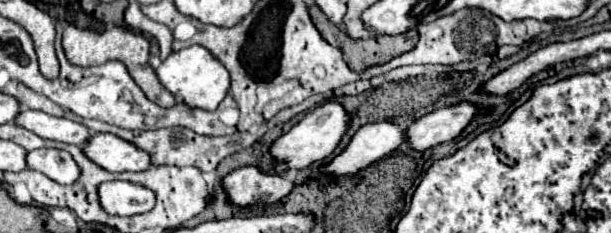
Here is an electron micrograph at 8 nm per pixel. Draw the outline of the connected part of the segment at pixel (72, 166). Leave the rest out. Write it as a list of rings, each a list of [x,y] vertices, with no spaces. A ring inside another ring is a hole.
[[[36,149],[30,151],[26,159],[30,169],[36,169],[62,185],[74,183],[82,173],[78,163],[72,159],[72,155],[62,149]]]

